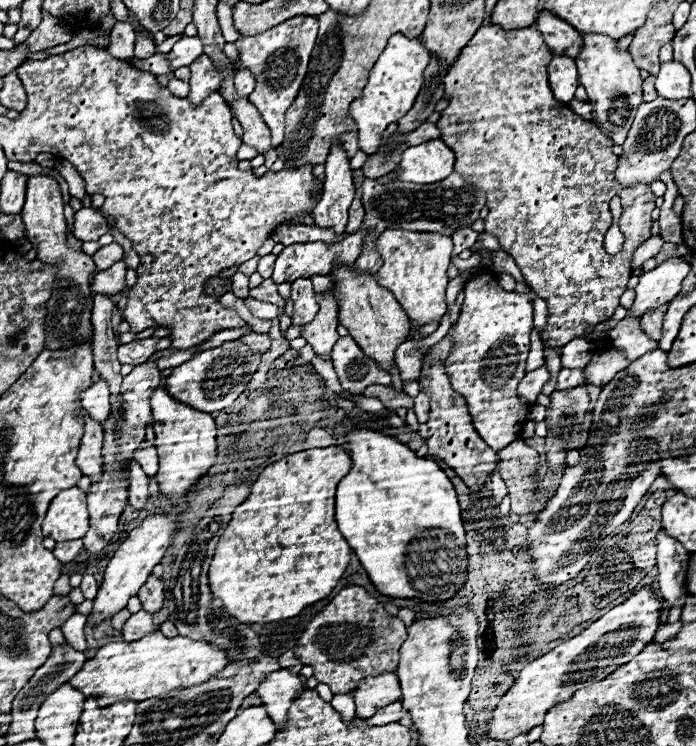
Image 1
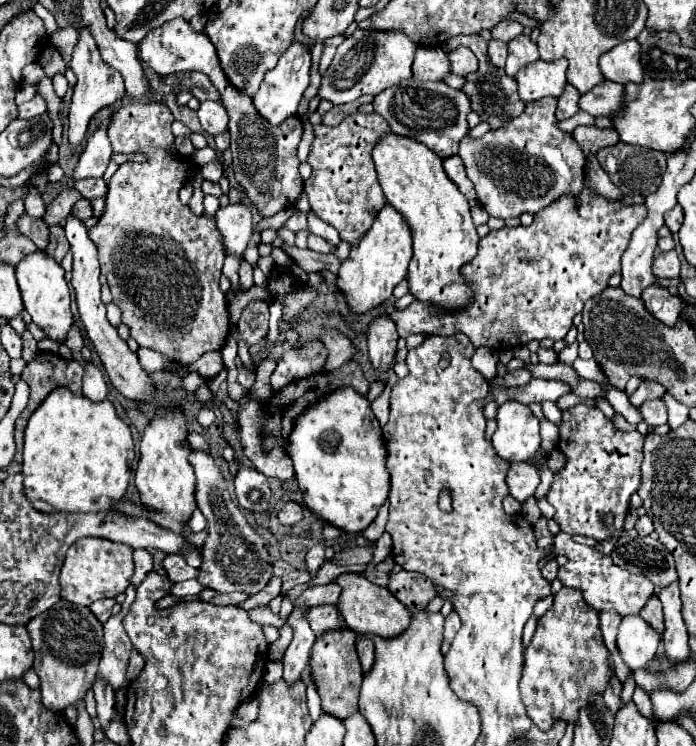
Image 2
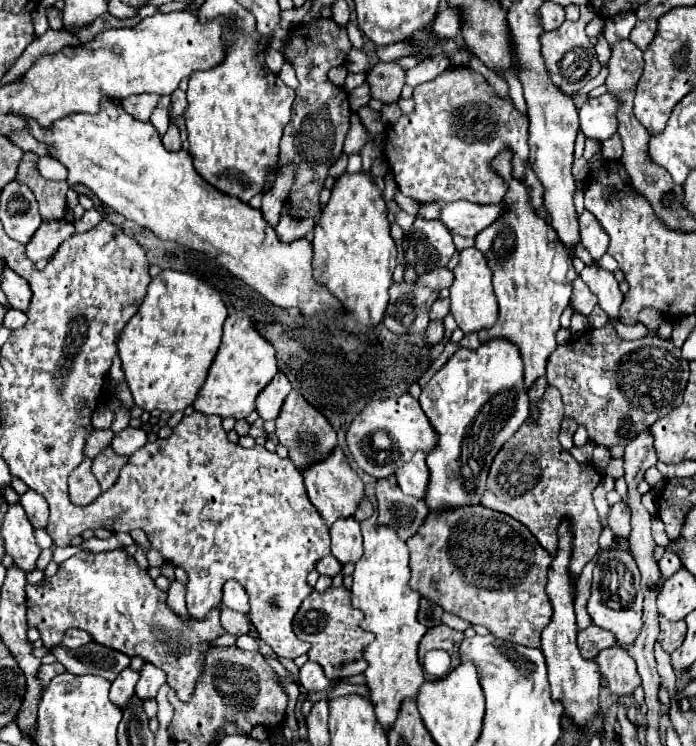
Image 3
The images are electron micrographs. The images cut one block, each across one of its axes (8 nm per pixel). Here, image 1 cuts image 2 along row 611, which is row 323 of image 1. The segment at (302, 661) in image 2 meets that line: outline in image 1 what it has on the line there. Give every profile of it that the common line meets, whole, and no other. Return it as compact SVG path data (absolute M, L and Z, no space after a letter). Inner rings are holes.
M300 278L300 280L292 282L292 302L294 302L294 316L292 316L294 326L312 322L320 310L318 302L314 298L312 282L308 278Z

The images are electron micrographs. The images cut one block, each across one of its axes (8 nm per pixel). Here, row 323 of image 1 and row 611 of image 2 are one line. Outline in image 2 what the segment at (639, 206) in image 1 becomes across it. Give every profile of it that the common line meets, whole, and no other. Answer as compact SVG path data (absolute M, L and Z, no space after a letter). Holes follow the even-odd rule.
M564 586L554 594L552 608L538 620L538 628L524 652L520 696L526 712L540 730L550 730L556 720L576 722L576 712L588 700L604 694L614 670L608 664L608 648L602 640L600 612L588 608L576 588Z

